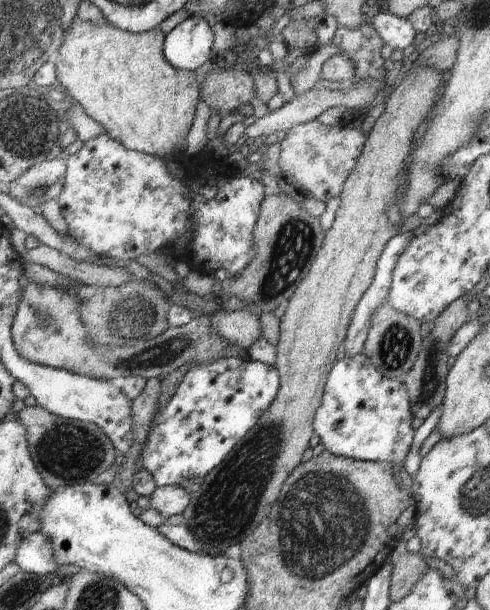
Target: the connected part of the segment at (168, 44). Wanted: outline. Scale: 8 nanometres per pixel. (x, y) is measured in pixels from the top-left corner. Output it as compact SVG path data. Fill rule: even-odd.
M189 18L164 36L163 52L167 62L182 71L195 71L214 57L212 27L203 18Z

